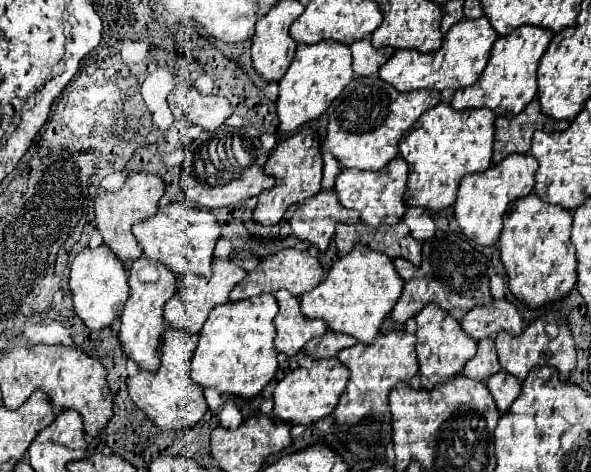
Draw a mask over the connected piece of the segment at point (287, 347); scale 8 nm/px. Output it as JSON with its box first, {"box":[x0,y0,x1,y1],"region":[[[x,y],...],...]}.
{"box":[275,291,327,355],"region":[[[277,291],[275,299],[279,303],[279,313],[275,315],[277,337],[275,349],[285,355],[295,355],[303,349],[307,341],[319,337],[327,331],[325,321],[321,319],[305,319],[299,311],[297,299],[289,291]]]}

